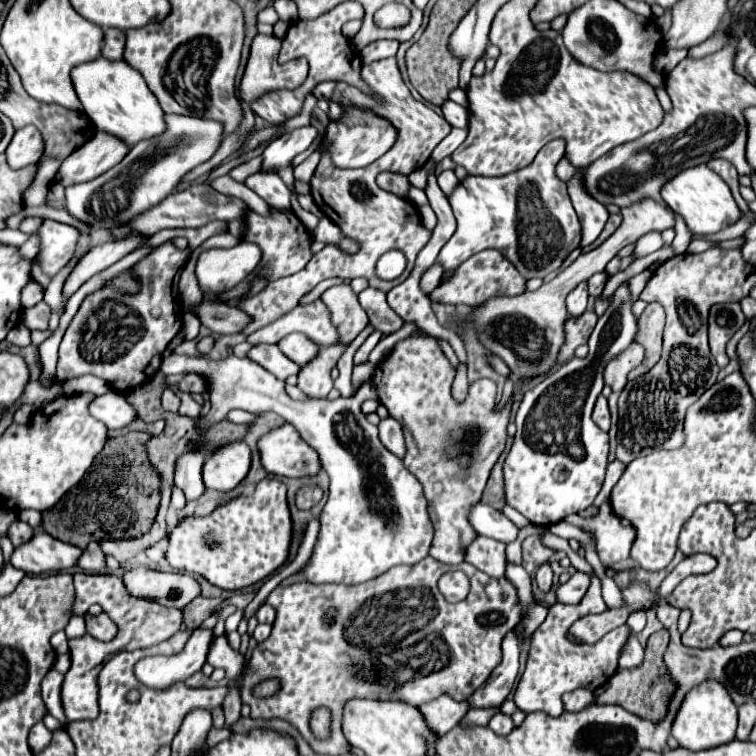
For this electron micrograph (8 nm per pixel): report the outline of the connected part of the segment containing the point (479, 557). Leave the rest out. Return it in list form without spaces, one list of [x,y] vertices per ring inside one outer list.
[[[479,535],[469,545],[469,551],[465,551],[465,561],[475,565],[477,569],[481,569],[487,575],[501,577],[501,575],[505,575],[507,562],[505,559],[505,543]]]

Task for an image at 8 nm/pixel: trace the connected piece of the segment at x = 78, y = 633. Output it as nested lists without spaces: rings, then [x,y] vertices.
[[[77,616],[77,619],[70,619],[65,628],[68,639],[81,637],[86,633],[86,623],[84,616]]]

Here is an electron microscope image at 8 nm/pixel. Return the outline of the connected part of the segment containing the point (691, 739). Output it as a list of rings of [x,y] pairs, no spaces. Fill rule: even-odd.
[[[705,681],[693,691],[689,691],[675,715],[673,721],[673,737],[679,741],[681,747],[699,751],[699,749],[711,749],[717,745],[725,745],[735,739],[737,729],[737,705],[729,699],[727,689],[717,681]]]

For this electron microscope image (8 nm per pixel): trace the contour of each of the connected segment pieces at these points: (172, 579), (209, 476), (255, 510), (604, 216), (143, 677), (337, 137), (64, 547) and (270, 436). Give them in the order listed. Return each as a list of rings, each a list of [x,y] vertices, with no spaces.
[[[147,567],[125,571],[123,583],[129,589],[129,595],[133,597],[143,597],[165,607],[177,609],[183,609],[201,593],[199,583],[189,575],[163,573]]]
[[[245,441],[227,443],[219,451],[213,451],[213,455],[207,455],[203,463],[205,487],[217,491],[233,489],[245,479],[249,471],[249,461],[251,461],[251,449],[245,445]]]
[[[261,479],[253,495],[239,495],[205,517],[185,517],[167,537],[167,563],[177,571],[199,573],[221,589],[243,589],[269,577],[285,563],[291,543],[291,515],[285,485]]]
[[[575,173],[573,179],[569,181],[569,197],[571,197],[573,207],[575,207],[579,221],[581,221],[581,243],[579,243],[579,247],[587,247],[603,231],[603,227],[609,219],[609,213],[599,201],[595,201],[593,197],[587,195],[579,173]]]
[[[193,629],[185,649],[173,657],[145,657],[135,665],[141,683],[153,689],[165,689],[175,681],[185,681],[197,673],[207,659],[213,629]]]
[[[349,109],[347,113],[341,115],[339,121],[331,121],[327,125],[323,147],[329,143],[329,153],[337,167],[357,169],[357,167],[367,167],[369,163],[377,161],[385,151],[389,151],[393,147],[395,139],[397,139],[397,131],[385,119],[373,115],[371,111],[365,111],[365,109]]]
[[[35,533],[27,543],[15,547],[11,563],[13,567],[29,575],[41,575],[75,567],[79,555],[81,555],[79,547],[61,543],[59,539],[53,539],[51,535],[45,533]]]
[[[279,425],[259,439],[257,449],[261,453],[261,465],[267,473],[283,477],[309,477],[321,469],[317,451],[313,451],[295,427]]]

